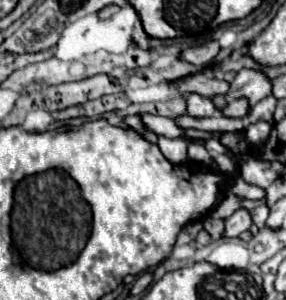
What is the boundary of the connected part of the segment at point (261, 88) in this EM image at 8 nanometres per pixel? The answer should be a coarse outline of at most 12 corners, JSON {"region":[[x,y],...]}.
{"region":[[242,69],[230,83],[232,99],[248,99],[250,109],[270,95],[270,79]]}

